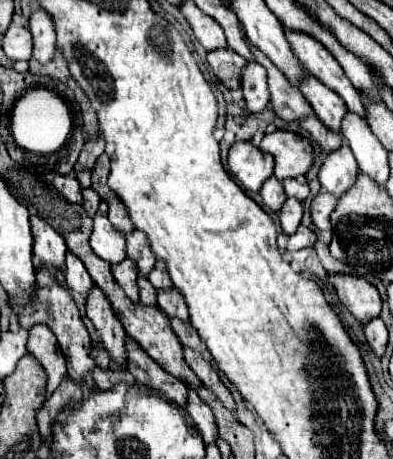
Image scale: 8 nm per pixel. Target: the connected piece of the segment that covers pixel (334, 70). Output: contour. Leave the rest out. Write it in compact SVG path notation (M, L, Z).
M285 29L285 35L293 47L293 53L299 57L299 61L307 67L307 71L317 77L323 85L333 89L347 105L351 113L359 113L363 121L367 121L367 111L361 101L361 95L349 85L349 79L345 77L341 65L335 61L335 57L313 37L305 33L297 33L291 29Z

